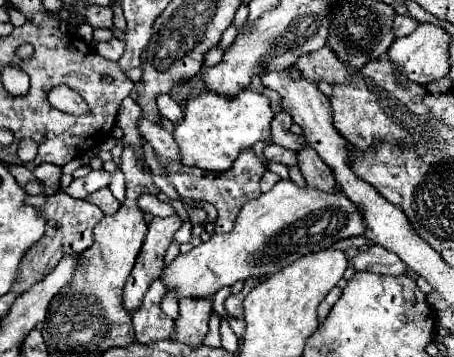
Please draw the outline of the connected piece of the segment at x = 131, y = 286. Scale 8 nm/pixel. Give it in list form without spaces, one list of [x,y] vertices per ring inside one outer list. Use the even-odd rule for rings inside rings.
[[[178,215],[170,217],[154,217],[148,225],[148,233],[144,245],[138,253],[136,265],[124,285],[124,305],[128,311],[140,307],[142,297],[150,283],[162,275],[164,271],[164,253],[172,243],[174,233],[182,227],[182,219]]]

